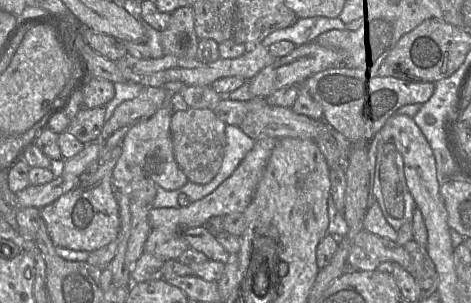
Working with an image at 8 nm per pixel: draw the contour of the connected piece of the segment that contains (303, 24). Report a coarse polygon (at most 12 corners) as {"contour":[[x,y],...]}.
{"contour":[[337,17],[297,18],[292,25],[267,35],[268,47],[287,40],[299,46],[321,33],[344,28]]}

